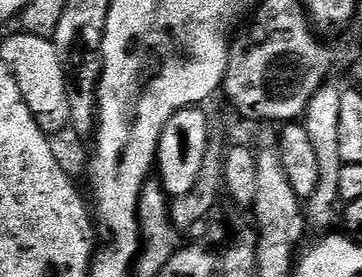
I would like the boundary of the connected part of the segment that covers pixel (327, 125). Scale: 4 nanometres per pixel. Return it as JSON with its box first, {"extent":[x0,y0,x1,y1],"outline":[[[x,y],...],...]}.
{"extent":[304,83,345,230],"outline":[[[332,83],[320,87],[318,93],[310,101],[304,114],[304,126],[314,141],[315,152],[318,153],[319,181],[311,198],[306,201],[304,209],[307,224],[312,228],[331,230],[338,223],[338,212],[342,203],[339,193],[339,175],[345,167],[344,158],[340,155],[340,122],[342,121],[342,91]]]}

